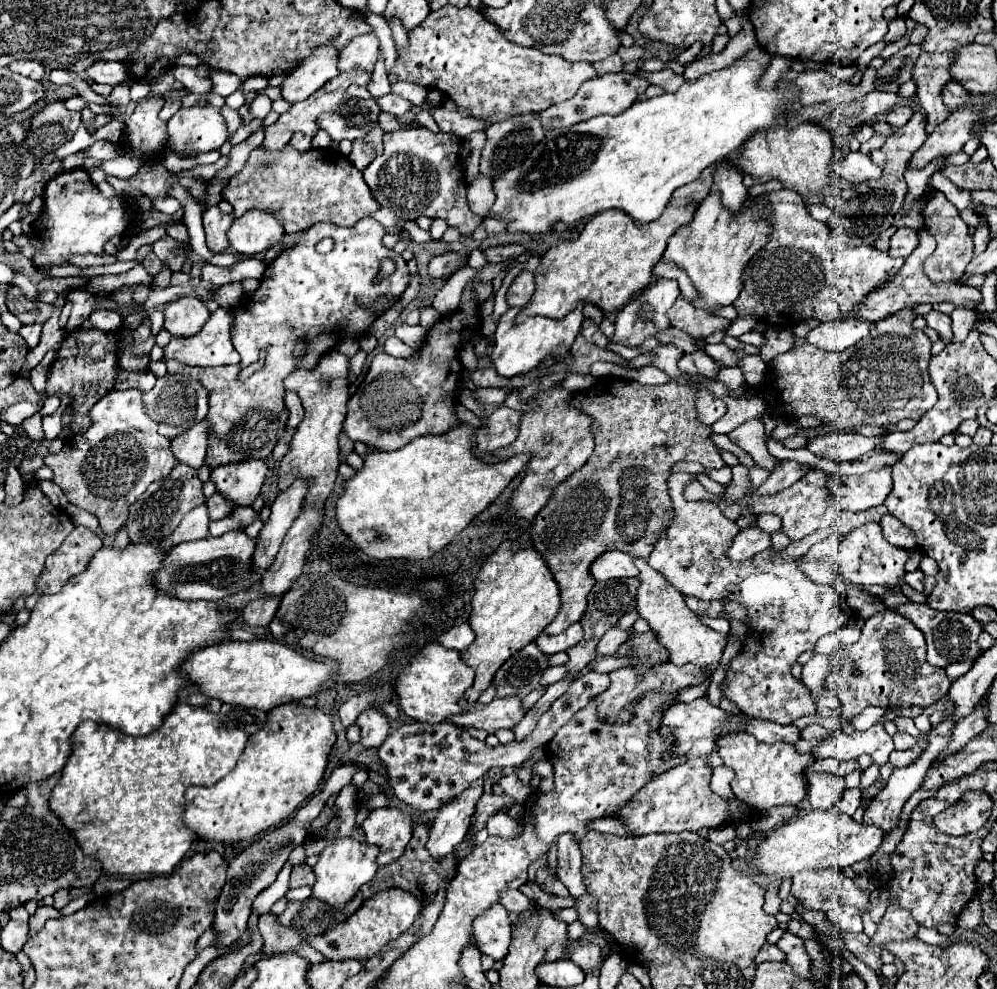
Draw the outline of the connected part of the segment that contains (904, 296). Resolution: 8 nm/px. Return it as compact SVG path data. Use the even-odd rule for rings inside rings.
M926 229L919 231L919 245L912 252L912 255L906 259L906 263L902 265L902 269L898 271L894 283L888 283L884 289L880 291L872 291L858 309L854 309L850 313L850 317L858 319L858 321L866 321L866 323L876 323L884 317L888 317L890 313L902 309L902 307L914 307L918 303L934 303L951 302L956 306L967 305L973 302L979 302L981 292L969 285L958 285L958 283L946 283L946 285L930 285L930 279L924 274L923 262L926 260L936 248L936 240ZM952 295L952 297L950 297Z

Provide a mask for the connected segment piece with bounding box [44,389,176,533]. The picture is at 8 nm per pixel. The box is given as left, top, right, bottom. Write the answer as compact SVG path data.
M110 391L106 393L94 409L88 411L90 427L84 433L76 433L64 439L64 447L56 455L48 455L44 463L54 471L54 483L64 491L70 503L80 509L86 509L100 521L100 529L104 533L116 533L126 521L128 507L142 495L150 483L166 477L170 469L174 469L176 461L170 451L170 439L158 435L158 425L150 421L142 405L142 391Z

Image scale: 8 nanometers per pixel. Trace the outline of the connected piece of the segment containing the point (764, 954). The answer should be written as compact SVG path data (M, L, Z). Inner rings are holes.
M766 943L762 949L760 949L760 953L756 955L756 963L760 965L760 963L764 963L764 961L784 961L786 957L784 957L784 953L776 947L776 945L770 945L770 943Z

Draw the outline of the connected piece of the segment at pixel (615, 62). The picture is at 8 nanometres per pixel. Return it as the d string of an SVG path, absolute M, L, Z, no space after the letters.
M614 53L614 55L610 55L610 57L602 59L602 61L592 63L592 67L596 69L598 75L606 75L606 73L618 73L618 71L622 71L624 63L622 63L622 59Z

